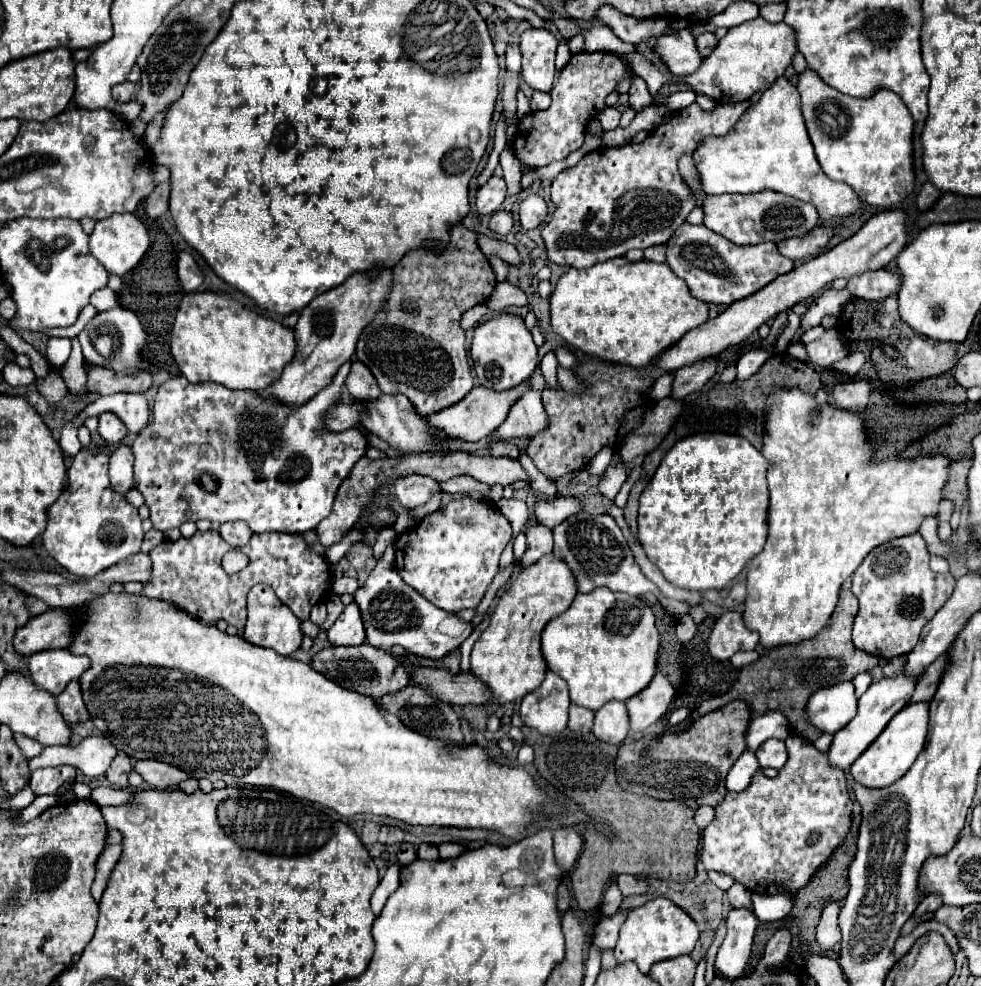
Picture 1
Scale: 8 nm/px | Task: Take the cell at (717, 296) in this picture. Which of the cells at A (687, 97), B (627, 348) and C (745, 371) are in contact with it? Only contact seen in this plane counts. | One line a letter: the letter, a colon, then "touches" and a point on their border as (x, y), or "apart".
A: apart
B: touches (686, 284)
C: apart

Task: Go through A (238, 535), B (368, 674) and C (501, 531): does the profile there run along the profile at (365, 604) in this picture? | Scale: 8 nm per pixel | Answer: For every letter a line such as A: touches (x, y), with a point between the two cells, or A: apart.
A: apart
B: touches (377, 648)
C: touches (420, 593)

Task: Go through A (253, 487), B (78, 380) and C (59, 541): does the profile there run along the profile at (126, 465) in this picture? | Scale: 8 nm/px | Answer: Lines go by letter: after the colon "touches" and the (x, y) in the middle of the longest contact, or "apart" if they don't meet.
A: touches (133, 466)
B: apart
C: touches (109, 479)

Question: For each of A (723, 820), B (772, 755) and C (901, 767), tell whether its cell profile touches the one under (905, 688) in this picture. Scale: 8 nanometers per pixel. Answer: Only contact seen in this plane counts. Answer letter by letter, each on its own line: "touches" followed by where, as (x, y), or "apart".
A: touches (830, 766)
B: apart
C: touches (877, 735)

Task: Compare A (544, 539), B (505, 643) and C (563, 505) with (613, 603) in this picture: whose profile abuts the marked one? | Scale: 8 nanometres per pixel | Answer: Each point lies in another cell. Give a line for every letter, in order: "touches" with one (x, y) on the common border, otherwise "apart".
A: apart
B: touches (544, 627)
C: apart

